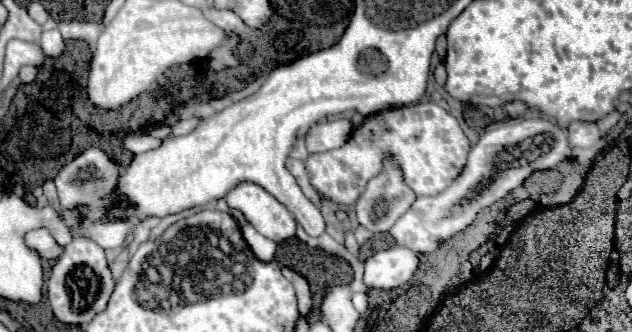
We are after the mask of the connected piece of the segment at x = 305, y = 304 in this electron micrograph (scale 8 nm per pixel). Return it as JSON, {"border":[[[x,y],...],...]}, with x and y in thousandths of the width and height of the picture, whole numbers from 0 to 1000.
{"border":[[[448,801],[445,813],[448,813],[448,831],[467,861],[476,952],[486,952],[486,946],[492,940],[492,873],[489,873],[489,849],[486,849],[476,825],[467,825],[464,813],[457,813],[457,807],[451,807],[451,801]]]}

